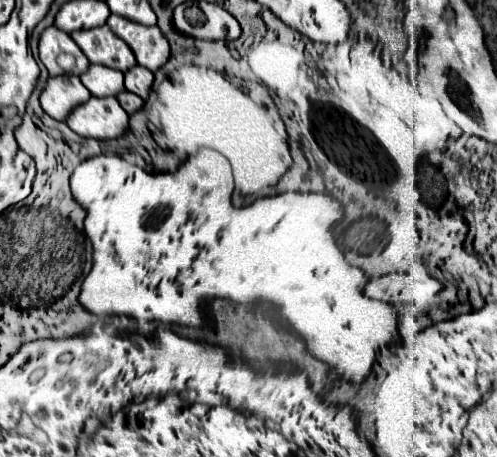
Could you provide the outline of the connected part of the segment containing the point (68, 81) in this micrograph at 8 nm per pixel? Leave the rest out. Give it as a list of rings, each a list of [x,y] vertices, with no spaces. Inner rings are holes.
[[[62,74],[62,76],[52,76],[46,82],[46,88],[40,94],[40,104],[44,112],[56,120],[64,120],[72,108],[84,104],[92,94],[84,84],[80,82],[78,76],[72,74]]]

